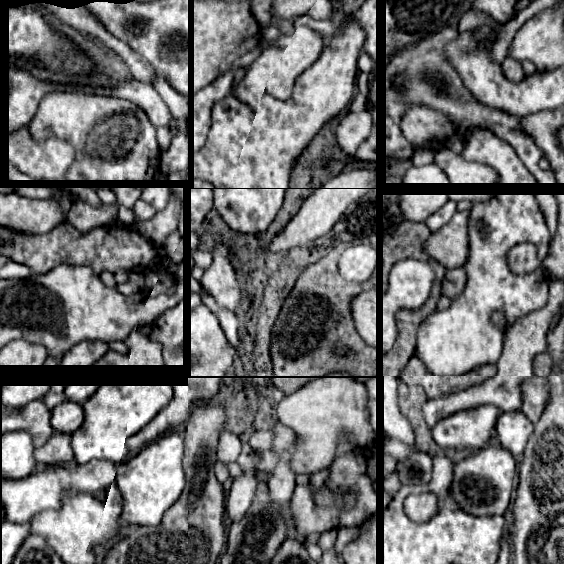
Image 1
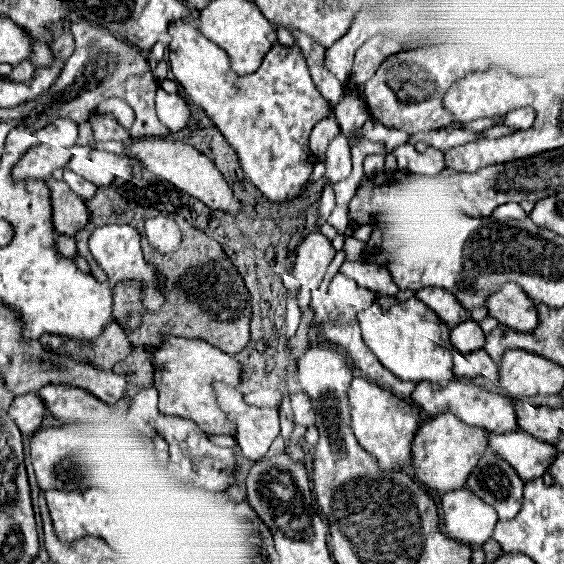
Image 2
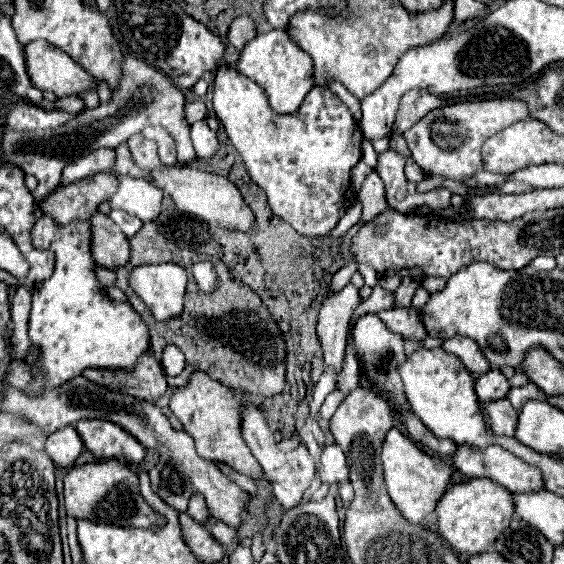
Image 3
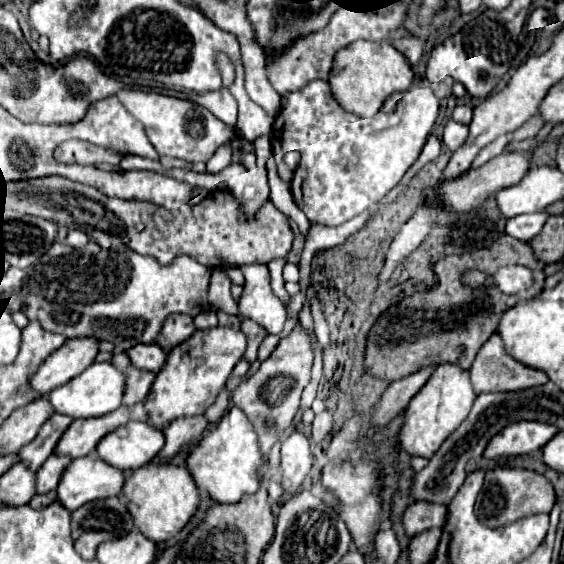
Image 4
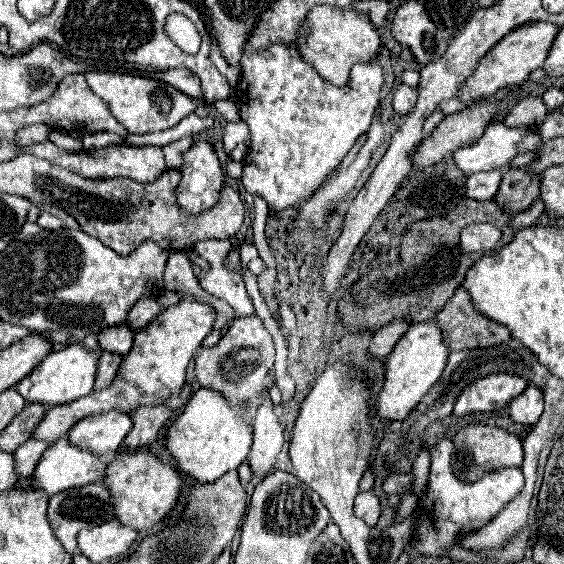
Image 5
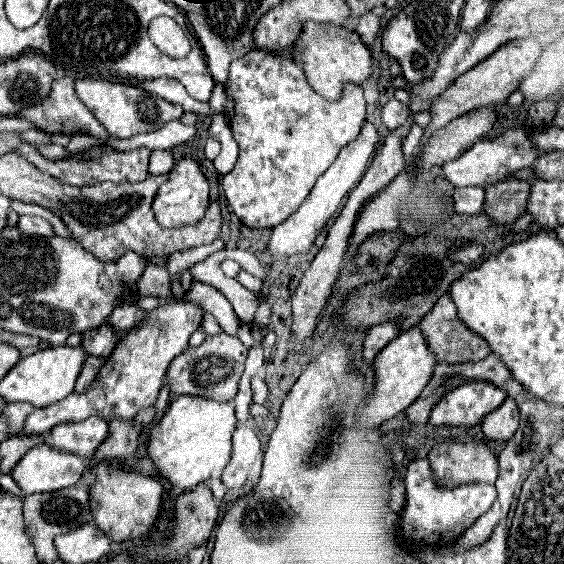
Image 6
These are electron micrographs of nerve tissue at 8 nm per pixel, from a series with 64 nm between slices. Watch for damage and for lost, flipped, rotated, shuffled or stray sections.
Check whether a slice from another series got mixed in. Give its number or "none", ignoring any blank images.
none

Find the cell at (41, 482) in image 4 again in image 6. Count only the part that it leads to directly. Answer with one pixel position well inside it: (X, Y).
(14, 447)

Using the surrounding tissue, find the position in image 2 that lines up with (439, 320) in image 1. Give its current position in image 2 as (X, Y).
(92, 289)

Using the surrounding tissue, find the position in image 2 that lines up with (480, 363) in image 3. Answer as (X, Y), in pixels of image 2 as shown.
(453, 313)

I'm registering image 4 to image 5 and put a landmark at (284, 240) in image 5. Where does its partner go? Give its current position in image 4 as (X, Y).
(327, 268)

